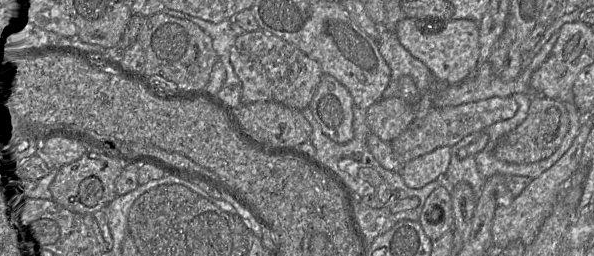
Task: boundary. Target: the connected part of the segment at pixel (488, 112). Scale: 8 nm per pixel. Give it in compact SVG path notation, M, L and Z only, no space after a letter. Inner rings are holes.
M512 96L492 97L458 106L432 108L424 117L414 119L400 136L390 142L390 145L396 159L403 166L437 148L452 147L464 137L483 131L496 122L510 119L517 110L518 103Z

